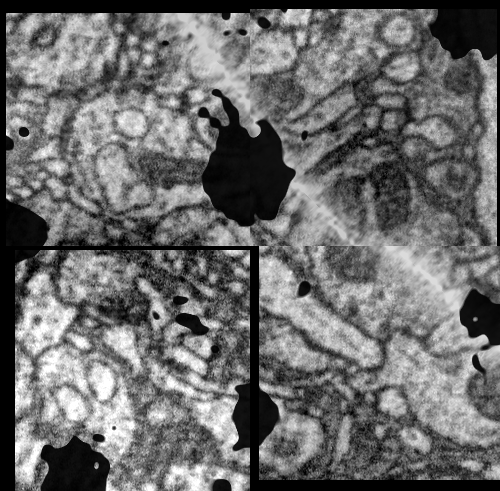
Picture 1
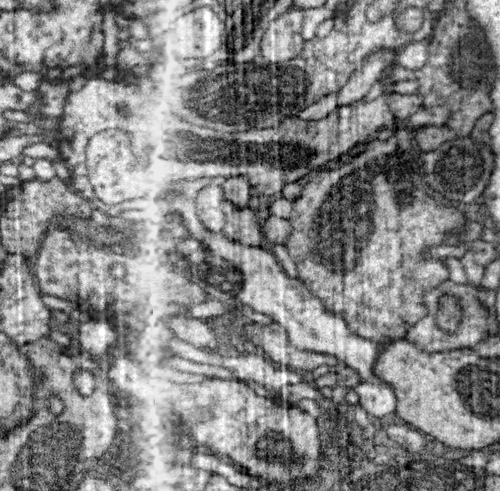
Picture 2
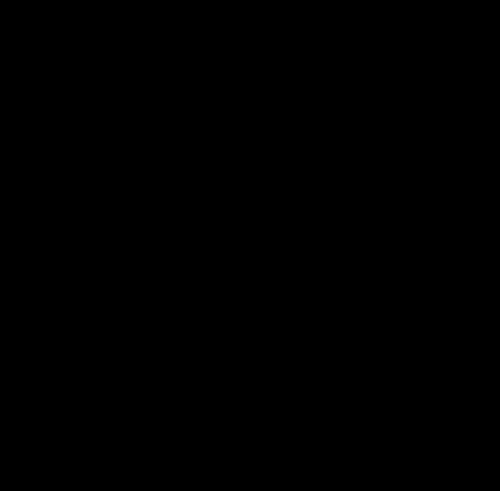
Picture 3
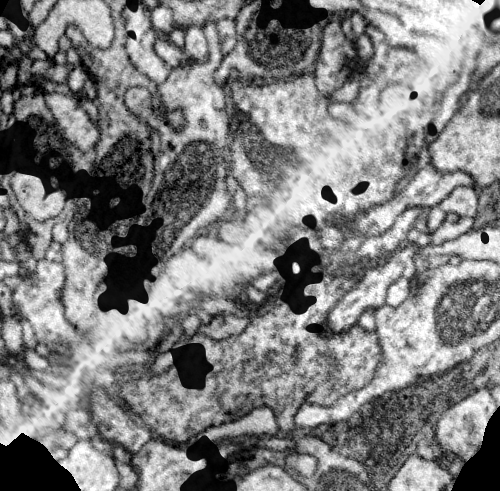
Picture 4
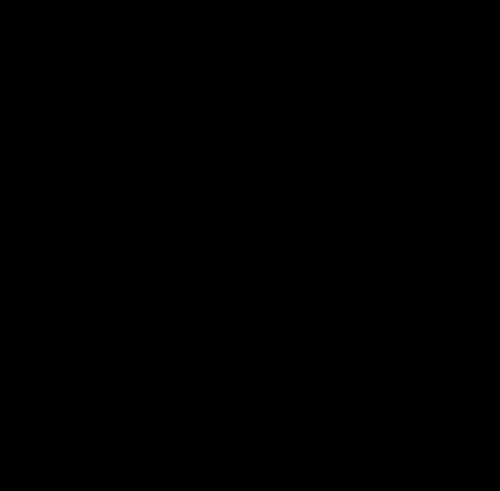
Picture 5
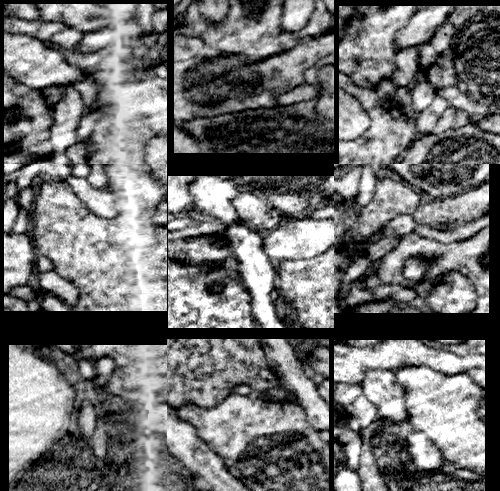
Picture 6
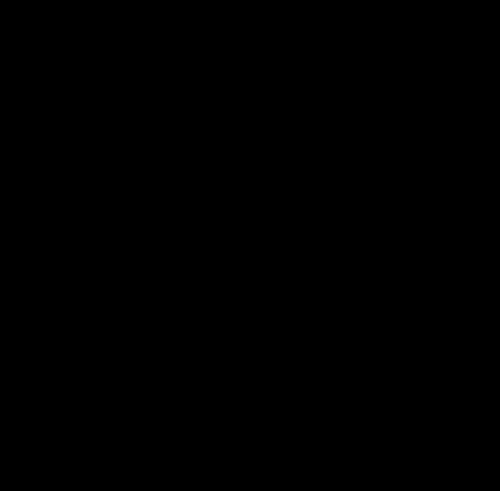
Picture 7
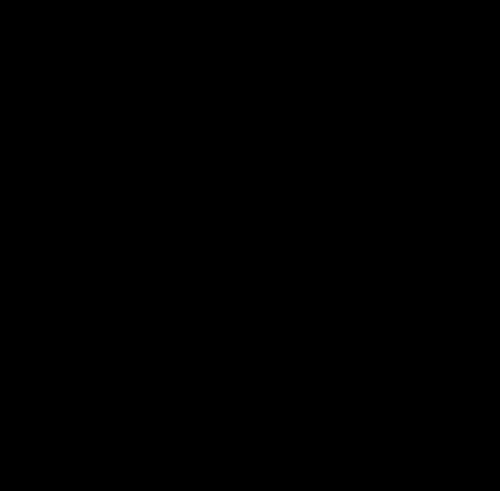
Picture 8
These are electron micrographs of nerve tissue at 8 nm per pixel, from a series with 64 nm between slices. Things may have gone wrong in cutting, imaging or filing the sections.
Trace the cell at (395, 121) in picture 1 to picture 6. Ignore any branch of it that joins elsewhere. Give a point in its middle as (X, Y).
(424, 94)

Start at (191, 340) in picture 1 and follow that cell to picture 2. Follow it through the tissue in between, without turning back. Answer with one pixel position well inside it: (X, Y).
(196, 332)

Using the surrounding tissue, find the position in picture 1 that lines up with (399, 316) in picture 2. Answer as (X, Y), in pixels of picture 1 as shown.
(414, 319)

